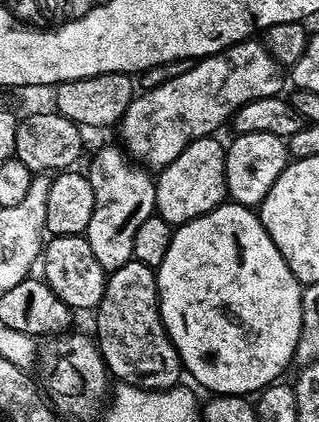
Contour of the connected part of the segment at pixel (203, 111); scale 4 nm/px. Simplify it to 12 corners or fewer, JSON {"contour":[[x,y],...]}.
{"contour":[[244,39],[134,94],[120,146],[166,167],[286,72]]}

